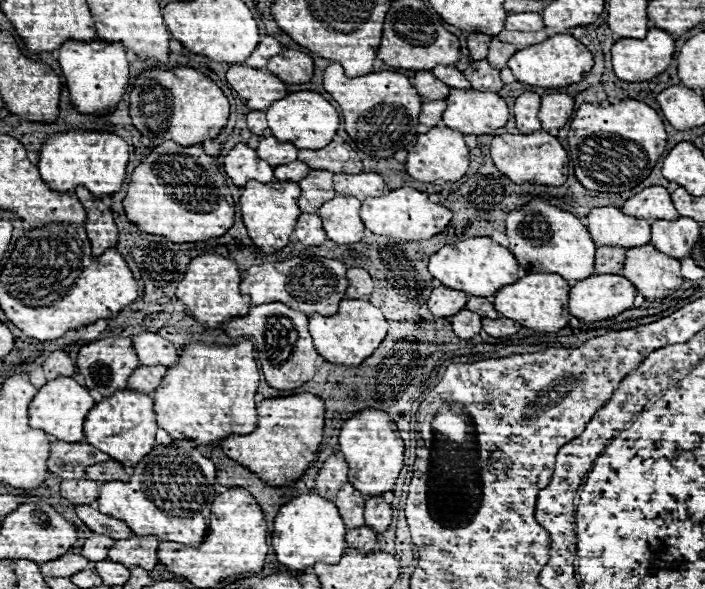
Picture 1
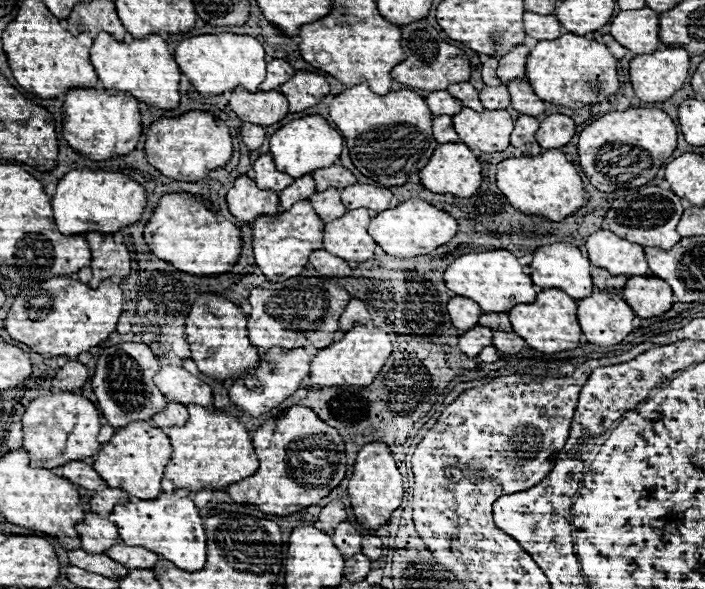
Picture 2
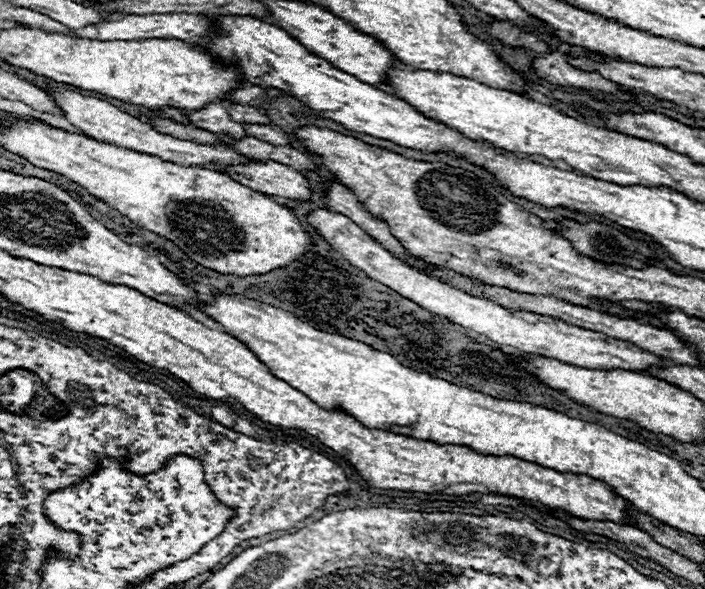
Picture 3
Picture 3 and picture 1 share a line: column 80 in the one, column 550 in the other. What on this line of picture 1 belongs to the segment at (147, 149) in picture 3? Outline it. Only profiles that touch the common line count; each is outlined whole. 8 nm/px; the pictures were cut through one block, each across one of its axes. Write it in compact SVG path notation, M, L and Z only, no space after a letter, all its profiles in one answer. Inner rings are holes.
M568 94L542 96L542 106L538 114L542 122L542 130L564 128L572 116L572 110L574 110L574 98Z

